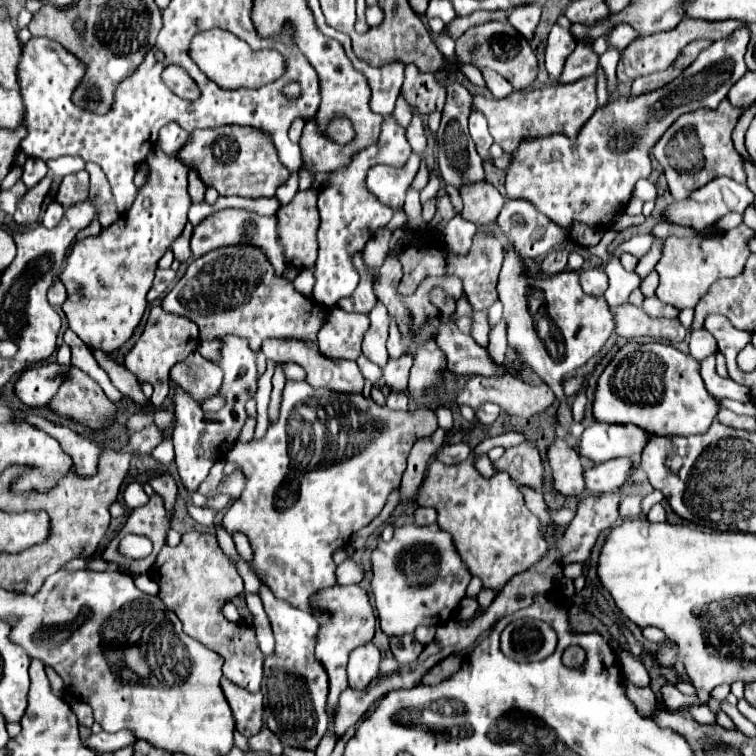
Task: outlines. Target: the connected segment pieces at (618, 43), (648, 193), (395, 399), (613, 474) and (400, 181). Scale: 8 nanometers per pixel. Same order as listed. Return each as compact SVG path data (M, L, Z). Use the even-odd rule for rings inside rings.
M620 23L612 33L610 33L610 47L618 47L618 49L626 49L632 41L640 39L642 33L638 33L630 23Z
M640 179L634 188L634 197L644 202L657 199L657 188L648 179Z
M388 393L388 401L386 405L394 411L408 411L410 403L408 403L408 395L406 393Z
M610 459L594 469L586 469L584 477L588 481L588 491L592 493L608 493L626 487L630 481L630 473L634 469L632 459Z
M412 153L408 165L400 169L388 165L370 167L366 175L366 185L380 201L384 201L385 205L390 205L392 209L400 209L404 205L406 187L414 181L418 169L420 169L420 155Z

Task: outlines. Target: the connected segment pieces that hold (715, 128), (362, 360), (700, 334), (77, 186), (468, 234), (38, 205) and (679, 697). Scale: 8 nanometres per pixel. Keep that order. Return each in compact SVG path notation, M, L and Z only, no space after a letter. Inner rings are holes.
M724 99L716 109L696 109L680 117L654 145L654 155L658 163L664 167L668 189L676 201L688 197L688 193L700 189L714 177L732 177L734 181L746 183L744 159L734 149L732 131L742 115L742 109L734 107L728 99Z
M364 355L358 357L358 363L360 363L360 371L364 373L364 377L372 383L372 385L378 385L380 377L382 377L382 370L376 364L372 363Z
M704 327L694 329L692 335L690 335L690 355L694 355L696 361L700 361L700 357L706 357L714 351L716 351L714 335Z
M80 171L74 175L66 175L56 193L56 201L64 207L72 207L88 197L88 173Z
M456 215L444 229L442 241L444 247L454 255L468 255L472 237L476 235L476 227L470 221L464 221L460 215Z
M46 175L36 187L32 187L26 193L26 197L18 205L18 211L14 213L16 225L30 225L30 223L38 221L40 211L42 211L42 201L50 189L50 183L52 183L52 175Z
M666 685L666 687L662 687L662 701L664 701L666 709L670 709L670 711L676 711L676 709L686 707L686 705L703 704L699 700L697 694L685 695L684 693L680 693L674 685Z

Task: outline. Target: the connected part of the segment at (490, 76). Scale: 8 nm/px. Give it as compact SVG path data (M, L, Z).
M482 69L482 75L484 75L486 83L488 83L488 89L492 91L492 95L494 95L496 99L508 97L508 95L514 91L512 85L510 85L504 77L500 77L496 71L492 71L492 69Z

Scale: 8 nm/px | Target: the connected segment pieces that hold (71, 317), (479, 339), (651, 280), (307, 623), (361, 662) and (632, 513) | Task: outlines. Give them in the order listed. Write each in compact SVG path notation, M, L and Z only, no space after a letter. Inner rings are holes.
M154 149L148 155L148 165L152 169L150 177L148 177L148 185L144 185L144 189L138 191L134 205L120 215L120 219L102 229L102 233L98 237L88 237L84 241L74 243L64 273L60 273L60 281L66 285L68 289L68 301L62 305L66 317L68 317L68 325L70 329L82 337L82 341L90 347L90 349L102 349L106 353L114 353L118 351L134 333L136 325L140 323L144 309L146 309L146 293L150 291L152 279L154 279L154 271L158 267L160 257L170 249L174 237L178 237L188 221L188 209L192 205L190 195L188 195L188 167L180 161L176 161L176 157L166 155L160 149ZM86 285L86 297L80 297L80 301L76 301L76 293L78 287Z
M474 311L470 313L470 317L474 319L474 329L472 329L472 337L476 343L480 345L488 345L488 333L490 333L490 327L488 327L488 313L486 311Z
M652 271L652 273L648 273L648 277L640 283L640 289L642 289L644 297L654 297L656 287L658 287L658 273Z
M260 587L260 599L270 617L272 631L276 637L274 653L268 655L264 661L262 695L266 727L280 737L284 747L312 751L312 747L320 743L328 729L328 673L314 655L320 625L308 613L292 609L292 605L288 605L286 601L272 597L272 593L268 593L268 589L264 587Z
M374 643L354 649L348 660L348 685L352 689L366 689L368 683L380 675L381 658Z
M625 496L619 505L619 515L623 519L638 517L641 512L641 500Z

